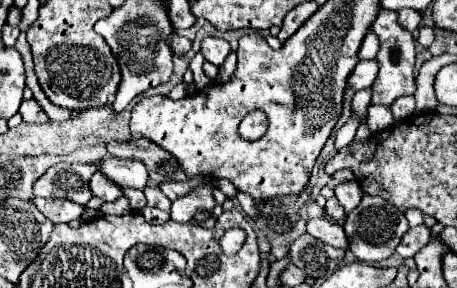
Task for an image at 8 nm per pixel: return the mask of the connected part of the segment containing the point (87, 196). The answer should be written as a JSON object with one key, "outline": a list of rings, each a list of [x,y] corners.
{"outline":[[[55,164],[35,182],[35,196],[69,198],[85,206],[93,198],[89,190],[89,178],[95,170],[97,164]]]}

